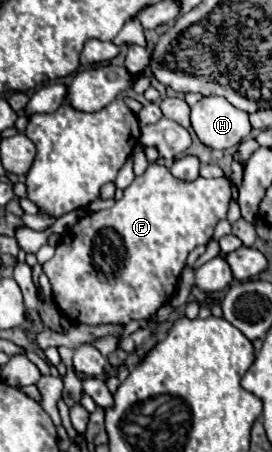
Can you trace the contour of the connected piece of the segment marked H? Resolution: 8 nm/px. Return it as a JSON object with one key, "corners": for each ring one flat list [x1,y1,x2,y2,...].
{"corners":[[202,97,190,113,198,139,210,149,230,149,244,141,252,127,248,113,224,97]]}

